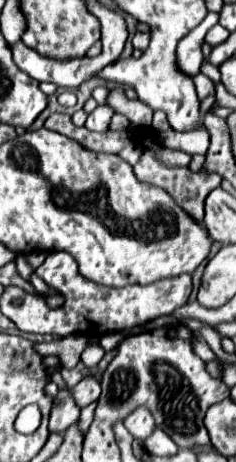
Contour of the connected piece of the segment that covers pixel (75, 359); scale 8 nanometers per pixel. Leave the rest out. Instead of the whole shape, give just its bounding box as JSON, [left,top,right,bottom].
[37,334,89,368]

